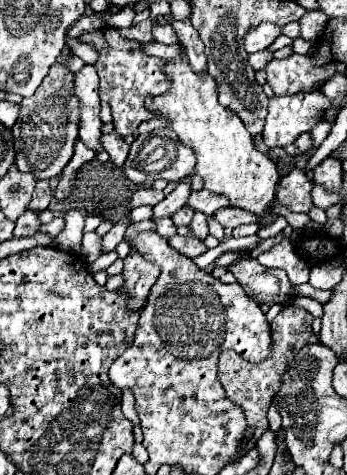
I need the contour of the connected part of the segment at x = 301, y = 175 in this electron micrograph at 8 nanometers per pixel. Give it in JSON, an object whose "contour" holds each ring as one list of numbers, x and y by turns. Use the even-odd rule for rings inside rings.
{"contour":[[293,168,287,176,281,178,277,188,277,200,291,212,309,212,313,208,311,188,313,182,305,176,305,172]]}

